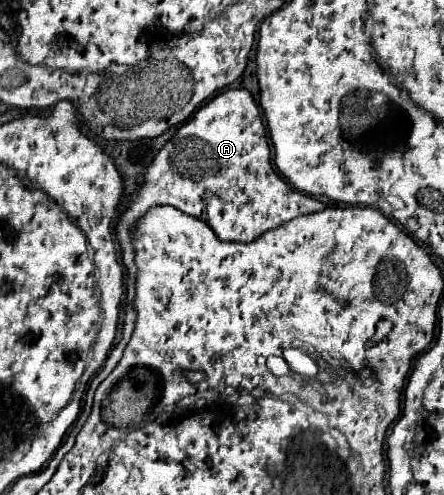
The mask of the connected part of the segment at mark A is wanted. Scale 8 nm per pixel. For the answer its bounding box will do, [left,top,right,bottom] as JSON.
[106,89,324,373]

